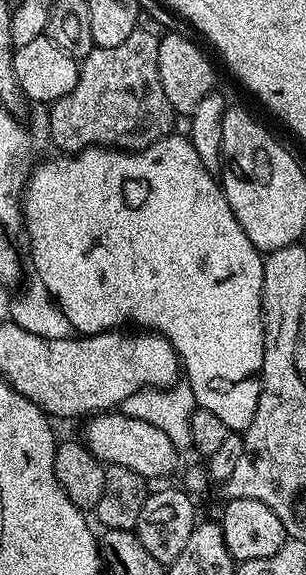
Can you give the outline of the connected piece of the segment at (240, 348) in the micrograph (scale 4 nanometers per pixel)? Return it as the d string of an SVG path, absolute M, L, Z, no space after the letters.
M172 133L165 139L159 139L155 143L150 143L143 151L125 151L122 149L112 149L109 147L86 147L83 151L78 152L74 157L59 157L63 159L51 159L48 163L39 163L30 168L27 182L23 185L23 193L21 196L21 206L23 209L23 224L25 232L27 231L27 243L31 246L31 261L35 265L34 278L45 285L45 289L55 300L57 306L65 313L65 317L69 317L72 328L80 336L100 335L103 331L113 331L122 328L122 323L136 323L136 328L146 329L148 332L156 335L164 335L173 345L173 349L179 354L179 361L182 370L185 372L185 383L197 392L198 406L209 409L209 413L214 413L220 421L225 421L228 432L243 433L246 432L247 426L253 421L253 417L257 413L257 401L263 395L263 261L264 256L253 245L253 241L249 241L249 237L245 237L245 229L241 229L241 221L237 221L237 217L233 217L233 209L229 209L229 201L225 197L220 180L216 178L212 172L207 171L205 165L201 163L197 152L189 138L178 133Z

